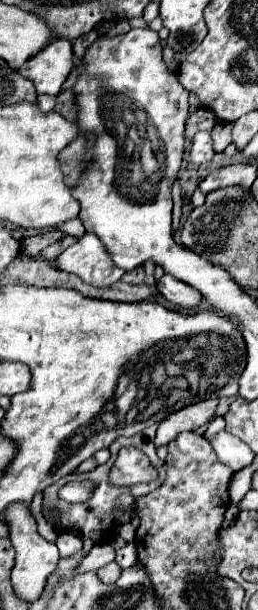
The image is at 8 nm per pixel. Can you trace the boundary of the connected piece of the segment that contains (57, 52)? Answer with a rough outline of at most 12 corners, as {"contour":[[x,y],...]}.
{"contour":[[55,38],[19,68],[37,94],[57,96],[73,68],[71,40]]}

